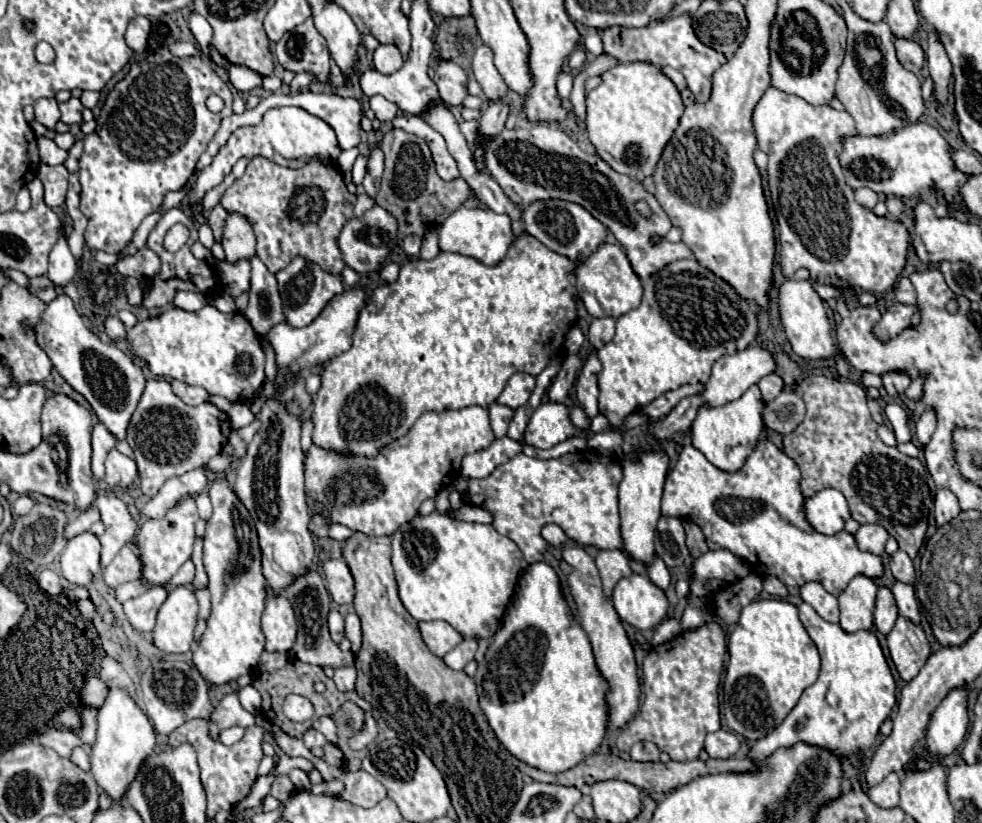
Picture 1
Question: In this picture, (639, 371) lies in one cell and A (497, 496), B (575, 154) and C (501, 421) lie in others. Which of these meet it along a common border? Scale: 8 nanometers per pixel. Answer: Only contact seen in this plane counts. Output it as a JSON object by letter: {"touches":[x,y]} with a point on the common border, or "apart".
{"A":{"touches":[603,455]},"B":{"touches":[664,267]},"C":"apart"}

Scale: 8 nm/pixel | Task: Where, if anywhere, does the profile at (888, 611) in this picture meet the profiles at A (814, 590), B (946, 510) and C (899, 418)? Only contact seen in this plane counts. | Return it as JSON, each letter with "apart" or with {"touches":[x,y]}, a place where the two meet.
{"A":"apart","B":"apart","C":"apart"}

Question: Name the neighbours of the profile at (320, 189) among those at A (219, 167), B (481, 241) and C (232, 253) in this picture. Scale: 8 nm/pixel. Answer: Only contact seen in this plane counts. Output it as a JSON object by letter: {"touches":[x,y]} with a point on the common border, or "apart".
{"A":{"touches":[267,159]},"B":"apart","C":{"touches":[251,227]}}

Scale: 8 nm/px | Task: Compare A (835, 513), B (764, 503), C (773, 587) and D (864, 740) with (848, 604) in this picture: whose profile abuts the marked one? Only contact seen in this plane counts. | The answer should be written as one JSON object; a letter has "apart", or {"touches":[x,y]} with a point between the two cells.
{"A":"apart","B":{"touches":[852,579]},"C":"apart","D":{"touches":[854,631]}}

